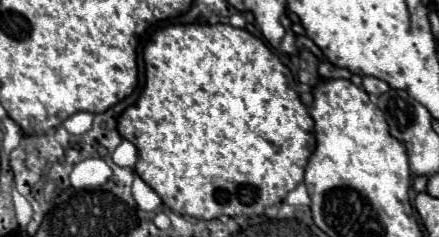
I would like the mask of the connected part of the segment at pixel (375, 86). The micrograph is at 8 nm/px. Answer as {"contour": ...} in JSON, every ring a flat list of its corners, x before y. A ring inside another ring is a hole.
{"contour":[[364,76,362,82,364,82,364,90,366,90,370,96,380,96,380,94,384,94,384,92,390,88,384,80,378,80,378,78,374,78,374,76]]}

